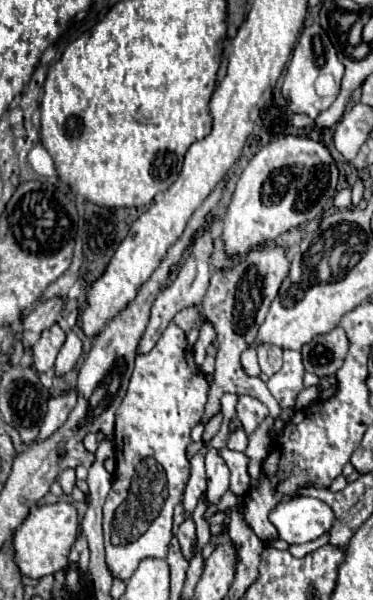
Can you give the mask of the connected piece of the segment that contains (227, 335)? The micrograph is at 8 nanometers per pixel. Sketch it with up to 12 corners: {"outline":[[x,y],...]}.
{"outline":[[284,246],[250,250],[216,268],[200,304],[216,330],[204,424],[226,392],[280,406],[242,370],[290,262]]}

